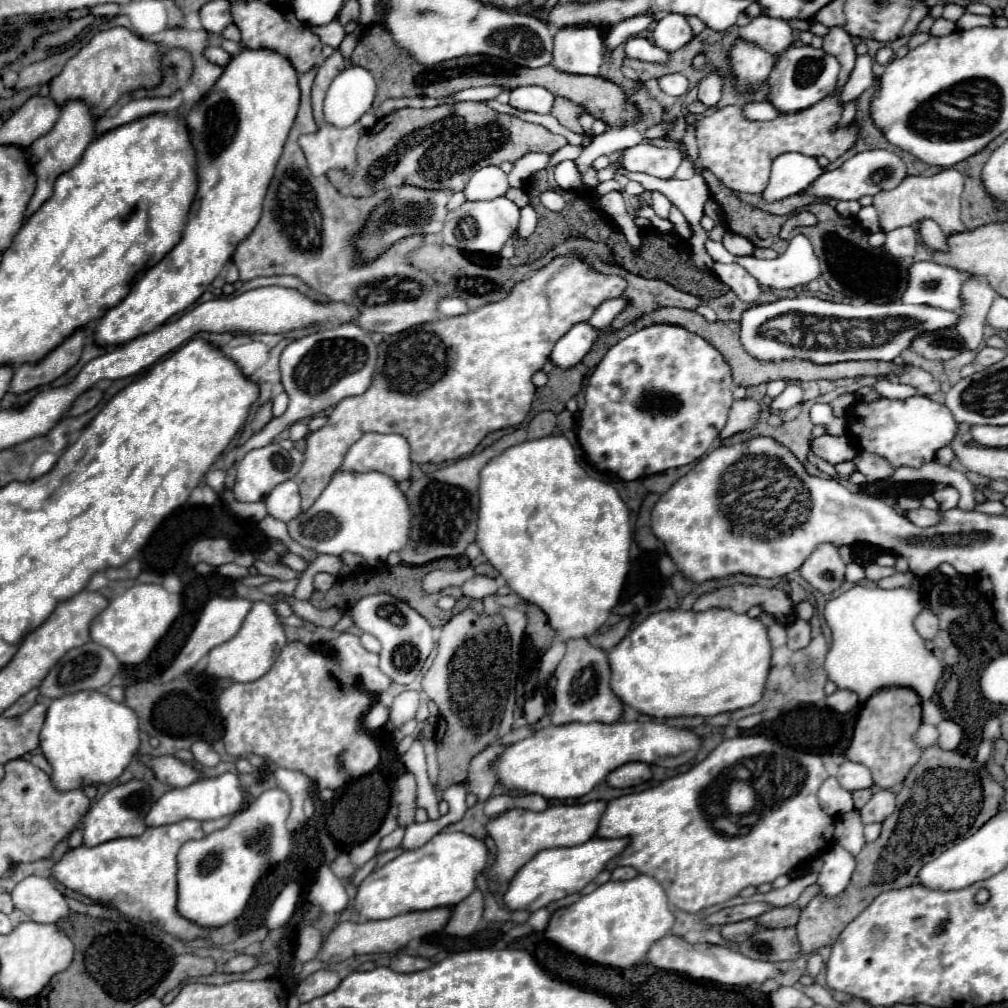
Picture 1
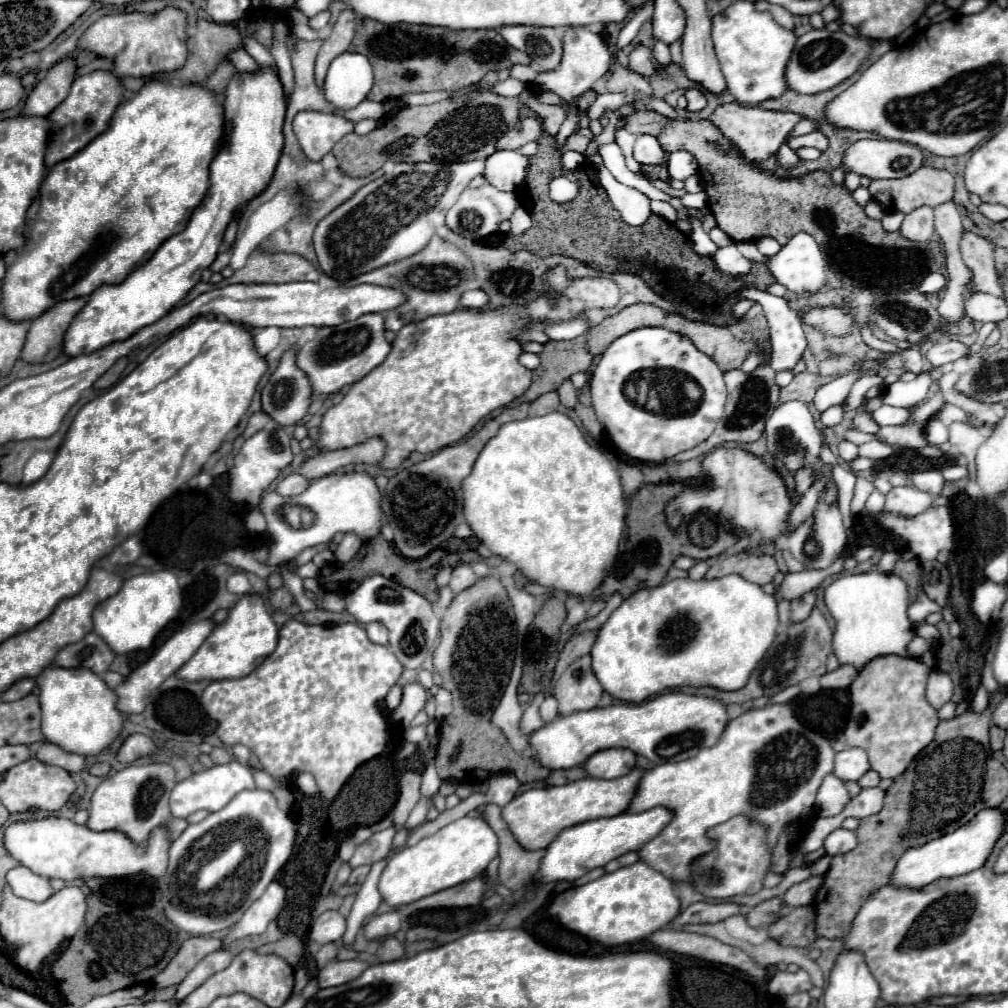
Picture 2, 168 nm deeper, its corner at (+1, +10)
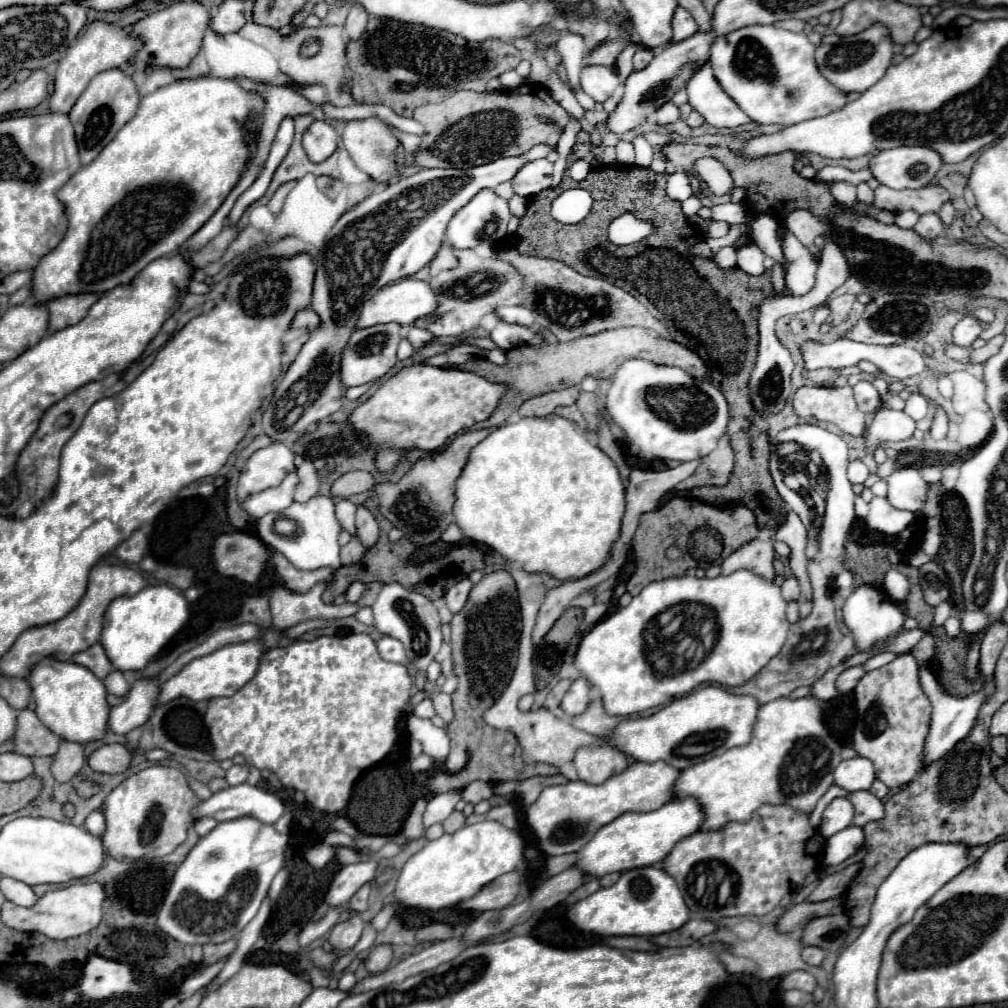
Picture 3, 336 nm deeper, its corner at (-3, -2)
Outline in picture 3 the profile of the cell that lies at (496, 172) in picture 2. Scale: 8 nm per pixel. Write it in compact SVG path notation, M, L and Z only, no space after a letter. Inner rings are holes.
M547 159L527 161L527 165L523 165L523 169L519 169L519 173L511 179L513 191L521 197L535 195L551 187L551 175L553 175L553 163L549 163Z

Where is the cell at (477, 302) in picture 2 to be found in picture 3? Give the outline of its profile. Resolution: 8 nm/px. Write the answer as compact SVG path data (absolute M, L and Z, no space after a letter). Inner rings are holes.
M499 307L495 313L507 321L507 323L517 323L517 325L533 325L535 315L527 307Z

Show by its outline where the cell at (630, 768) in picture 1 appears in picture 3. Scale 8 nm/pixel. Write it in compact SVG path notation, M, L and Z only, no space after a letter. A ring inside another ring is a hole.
M589 745L575 753L573 765L581 781L601 785L615 773L623 773L629 767L629 759L609 745Z

